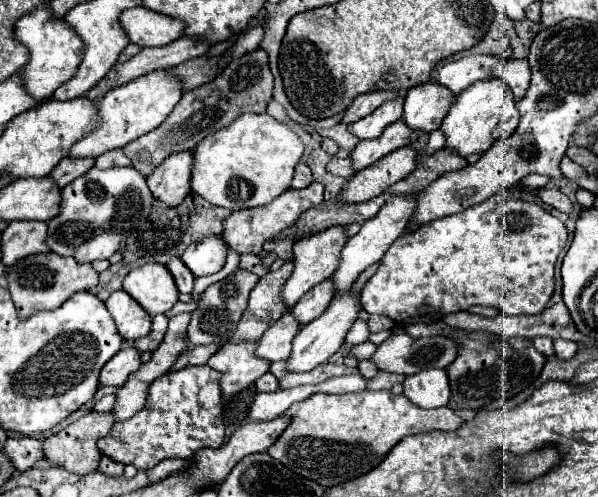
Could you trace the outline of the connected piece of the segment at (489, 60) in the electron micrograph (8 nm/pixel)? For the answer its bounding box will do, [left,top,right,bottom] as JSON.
[434,55,502,95]

